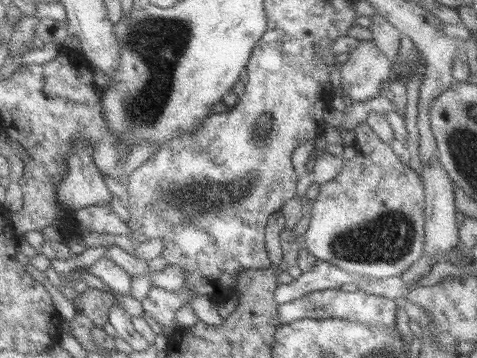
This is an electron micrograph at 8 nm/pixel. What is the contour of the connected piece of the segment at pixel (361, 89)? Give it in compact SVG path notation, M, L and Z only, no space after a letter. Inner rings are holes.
M359 41L340 66L340 92L353 102L382 94L380 83L391 79L392 64L371 41Z

